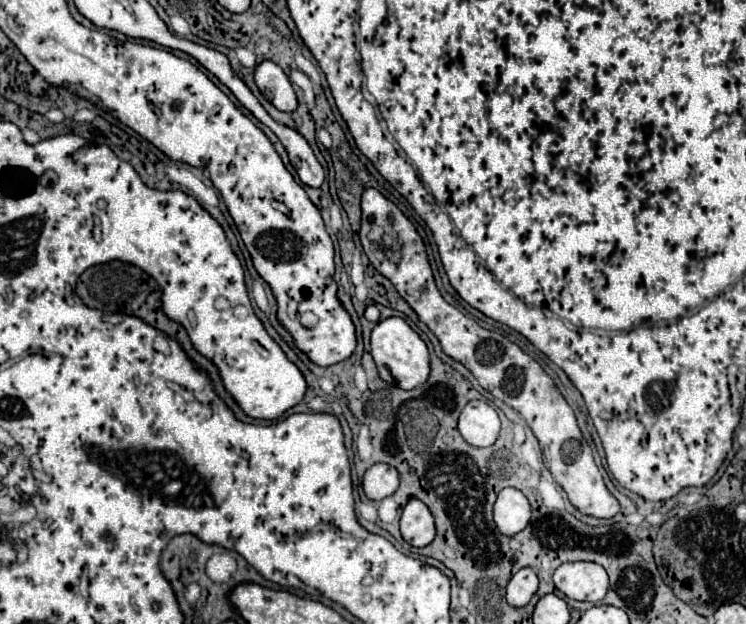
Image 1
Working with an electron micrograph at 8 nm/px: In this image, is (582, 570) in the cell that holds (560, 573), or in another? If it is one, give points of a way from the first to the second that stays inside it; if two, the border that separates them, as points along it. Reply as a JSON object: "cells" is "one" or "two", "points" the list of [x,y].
{"cells":"one","points":[[571,571]]}

